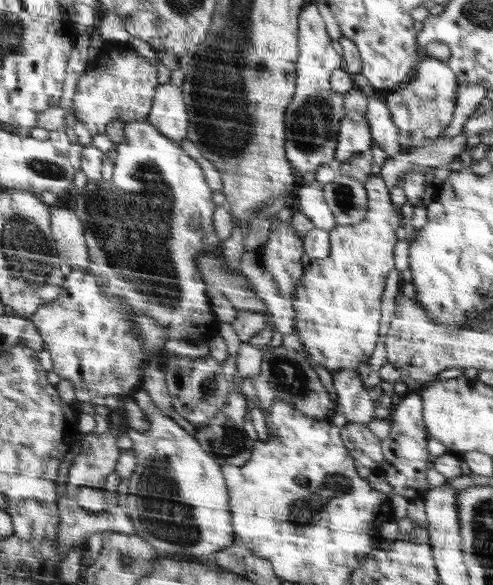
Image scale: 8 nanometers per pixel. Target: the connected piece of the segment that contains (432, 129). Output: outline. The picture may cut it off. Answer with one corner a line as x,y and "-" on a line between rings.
425,55
409,83
399,84
385,94
385,105
397,126
398,142
403,153
427,145
427,139
441,138
441,133
450,127
454,117
453,109
457,108
458,79
455,79
455,76
449,62

